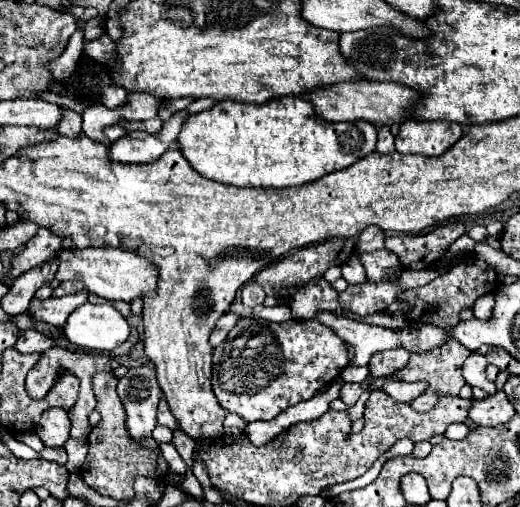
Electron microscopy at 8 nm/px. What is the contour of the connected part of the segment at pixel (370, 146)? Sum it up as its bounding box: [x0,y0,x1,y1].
[179,96,377,188]

